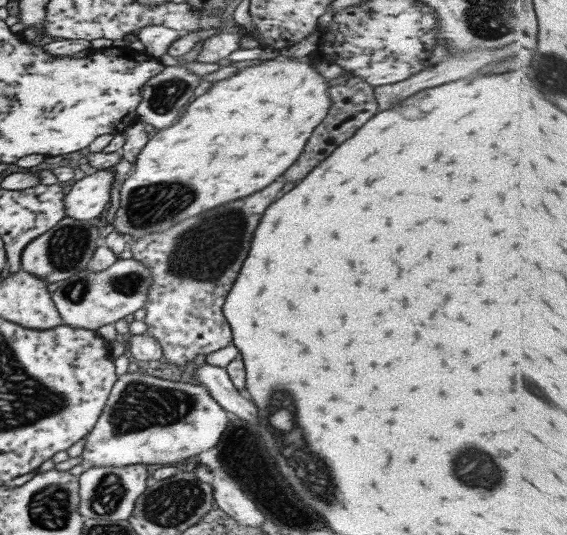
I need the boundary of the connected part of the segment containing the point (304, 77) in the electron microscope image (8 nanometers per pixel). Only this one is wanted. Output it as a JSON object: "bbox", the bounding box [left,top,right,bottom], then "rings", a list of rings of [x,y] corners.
{"bbox":[113,55,333,239],"rings":[[[278,55],[273,59],[261,61],[258,65],[240,69],[230,79],[216,81],[205,94],[194,98],[194,101],[186,107],[186,112],[182,113],[174,125],[155,131],[150,136],[148,143],[140,150],[134,163],[136,172],[121,185],[120,206],[116,209],[116,214],[114,215],[113,226],[115,227],[115,232],[120,233],[122,236],[130,235],[134,239],[136,237],[146,237],[148,233],[162,233],[162,231],[168,231],[172,225],[176,225],[176,223],[180,223],[180,221],[184,221],[188,217],[196,217],[196,215],[200,215],[204,211],[210,211],[214,207],[220,207],[220,205],[224,205],[228,201],[236,201],[240,197],[248,197],[248,195],[252,195],[256,191],[262,191],[270,183],[274,183],[296,161],[296,157],[302,155],[302,151],[304,151],[314,127],[318,127],[328,115],[330,109],[333,108],[331,95],[328,95],[328,84],[330,84],[328,79],[314,69],[310,60],[292,59],[284,57],[284,55]]]}

